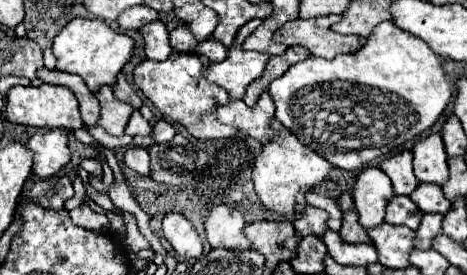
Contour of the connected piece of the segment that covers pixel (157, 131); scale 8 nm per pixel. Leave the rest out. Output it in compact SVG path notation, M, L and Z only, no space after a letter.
M157 120L157 122L153 124L151 138L153 138L155 142L169 142L173 136L175 136L175 128L173 128L169 122Z

